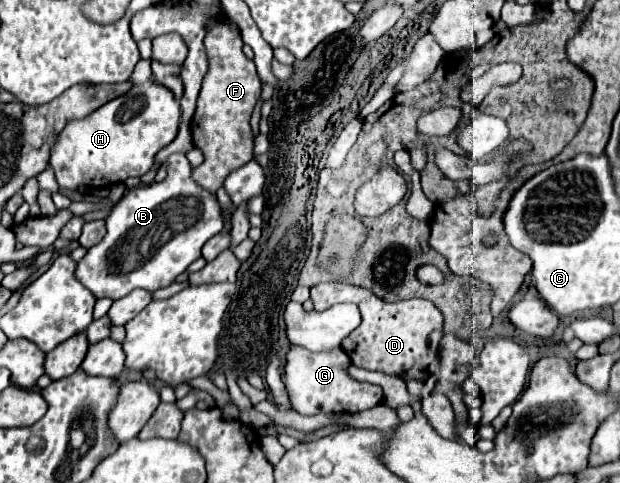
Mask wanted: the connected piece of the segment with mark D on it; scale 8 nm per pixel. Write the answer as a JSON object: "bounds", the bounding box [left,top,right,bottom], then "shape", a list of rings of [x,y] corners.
{"bounds":[312,282,444,382],"shape":[[[324,282],[314,286],[312,290],[314,308],[322,310],[324,306],[334,306],[340,302],[354,302],[360,308],[362,324],[342,342],[342,350],[350,356],[350,362],[364,370],[384,372],[388,376],[402,378],[404,382],[412,378],[408,364],[418,364],[418,372],[426,372],[428,366],[428,336],[438,330],[444,322],[440,310],[422,298],[402,300],[398,304],[386,304],[372,292],[352,284],[340,282]]]}

